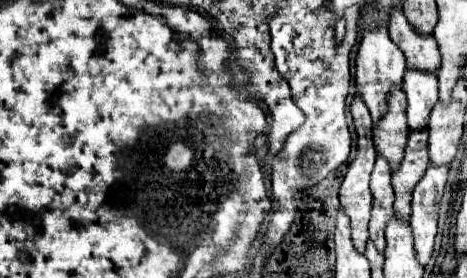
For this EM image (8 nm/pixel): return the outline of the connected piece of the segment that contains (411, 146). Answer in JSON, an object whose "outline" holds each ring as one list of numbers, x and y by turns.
{"outline":[[427,129,409,131,405,157,391,175,391,183,395,189,395,205,393,207,401,219,409,219,411,193,413,193,413,187,417,185,417,181,423,177,427,165,429,165]]}

